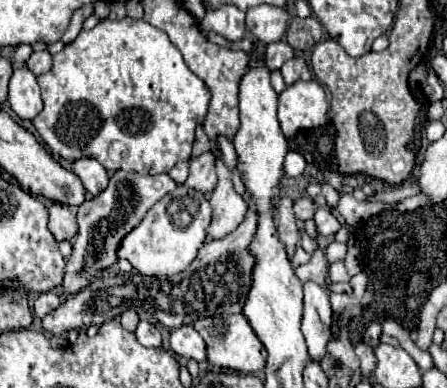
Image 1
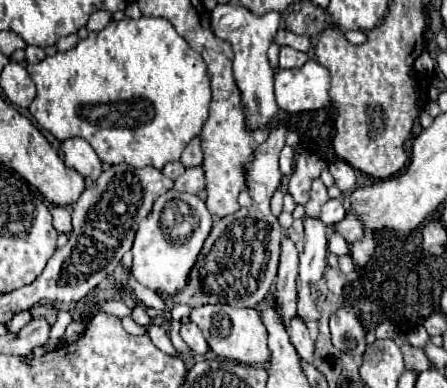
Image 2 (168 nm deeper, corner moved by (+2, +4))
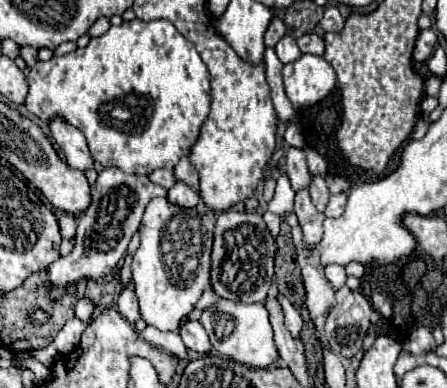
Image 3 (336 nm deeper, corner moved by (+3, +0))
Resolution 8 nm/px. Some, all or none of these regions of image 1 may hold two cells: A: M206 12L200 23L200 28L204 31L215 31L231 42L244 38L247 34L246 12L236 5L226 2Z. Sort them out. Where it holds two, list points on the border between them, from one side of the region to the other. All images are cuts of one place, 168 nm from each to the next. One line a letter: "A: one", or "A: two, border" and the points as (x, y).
A: one

